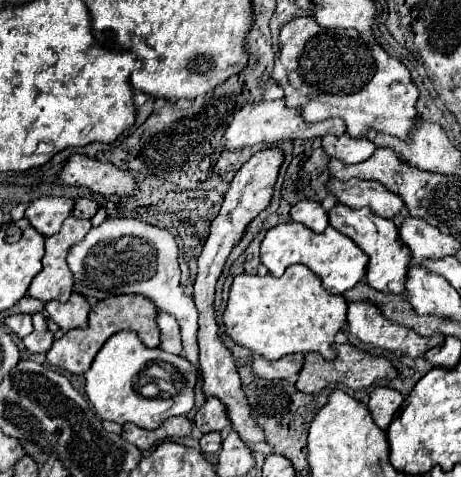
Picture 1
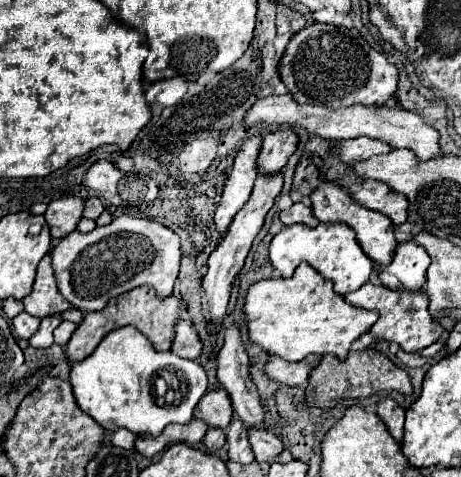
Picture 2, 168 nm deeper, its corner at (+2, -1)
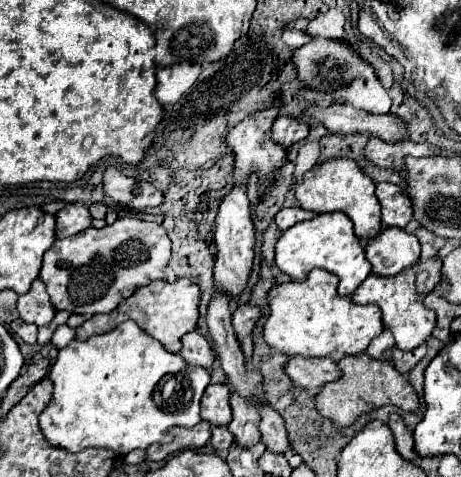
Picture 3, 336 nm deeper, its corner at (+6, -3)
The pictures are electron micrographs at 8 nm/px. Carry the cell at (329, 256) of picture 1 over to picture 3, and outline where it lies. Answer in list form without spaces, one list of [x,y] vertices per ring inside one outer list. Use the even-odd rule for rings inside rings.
[[[301,207],[281,209],[275,215],[277,227],[283,231],[275,245],[275,265],[287,273],[293,281],[301,281],[315,267],[325,269],[339,277],[339,295],[351,295],[371,273],[371,263],[365,259],[365,249],[361,241],[353,233],[353,223],[343,213],[323,213],[315,219],[313,211],[305,211]],[[309,221],[309,223],[301,223]],[[297,223],[297,225],[295,225]],[[291,227],[291,229],[289,229]],[[287,229],[287,231],[285,231]]]

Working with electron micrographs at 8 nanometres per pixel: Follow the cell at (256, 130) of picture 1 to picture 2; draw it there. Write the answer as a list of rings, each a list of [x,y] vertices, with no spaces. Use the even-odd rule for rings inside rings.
[[[289,93],[285,95],[271,95],[265,97],[261,101],[257,101],[247,117],[245,117],[245,127],[253,127],[259,123],[269,123],[269,125],[289,125],[293,129],[307,129],[309,133],[321,135],[325,139],[337,139],[337,141],[345,141],[345,139],[357,139],[361,135],[373,137],[373,139],[383,139],[389,145],[401,149],[411,149],[417,159],[427,161],[431,157],[439,157],[439,133],[429,127],[423,117],[419,113],[411,113],[405,111],[401,107],[389,107],[389,105],[375,105],[375,107],[367,107],[367,105],[351,105],[345,109],[329,109],[325,105],[299,105]]]

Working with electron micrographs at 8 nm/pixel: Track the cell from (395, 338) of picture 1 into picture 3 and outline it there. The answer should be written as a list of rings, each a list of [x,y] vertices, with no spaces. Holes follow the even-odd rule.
[[[433,257],[427,261],[417,263],[415,267],[409,267],[409,271],[403,271],[399,279],[385,279],[377,275],[369,275],[351,295],[353,303],[373,303],[383,311],[383,325],[393,333],[395,343],[401,351],[413,351],[417,349],[435,329],[435,315],[433,311],[423,307],[423,297],[435,289],[435,285],[441,279],[441,257]],[[427,271],[425,281],[425,293],[417,293],[415,279],[419,273]]]

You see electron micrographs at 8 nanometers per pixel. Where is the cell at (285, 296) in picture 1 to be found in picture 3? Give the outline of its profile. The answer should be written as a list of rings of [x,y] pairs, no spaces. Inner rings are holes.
[[[313,269],[305,281],[289,281],[267,293],[271,315],[263,325],[265,343],[289,357],[327,357],[333,353],[359,355],[369,341],[383,331],[377,305],[355,305],[349,297],[337,295],[339,279],[323,269]]]

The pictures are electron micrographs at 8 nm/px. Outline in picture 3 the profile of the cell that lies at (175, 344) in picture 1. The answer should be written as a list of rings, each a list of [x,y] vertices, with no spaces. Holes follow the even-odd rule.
[[[189,331],[181,337],[181,351],[179,355],[189,363],[189,365],[197,365],[197,367],[205,367],[209,369],[213,359],[215,359],[215,353],[211,349],[211,345],[207,343],[207,339],[197,333],[197,331]]]

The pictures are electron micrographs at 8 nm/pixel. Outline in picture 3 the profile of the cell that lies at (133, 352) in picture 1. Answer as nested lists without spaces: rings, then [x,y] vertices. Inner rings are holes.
[[[123,321],[113,331],[103,335],[93,335],[89,341],[71,341],[65,349],[59,351],[57,361],[51,369],[49,379],[53,381],[53,401],[39,417],[41,431],[49,445],[65,447],[71,453],[77,453],[87,447],[109,447],[119,455],[129,453],[131,449],[147,449],[151,443],[169,443],[173,439],[167,435],[169,427],[193,427],[201,421],[199,401],[209,385],[209,371],[203,367],[193,367],[185,363],[179,355],[169,353],[157,339],[151,339],[145,331],[137,327],[135,321]],[[163,377],[175,377],[173,399],[167,413],[153,403],[153,391]]]

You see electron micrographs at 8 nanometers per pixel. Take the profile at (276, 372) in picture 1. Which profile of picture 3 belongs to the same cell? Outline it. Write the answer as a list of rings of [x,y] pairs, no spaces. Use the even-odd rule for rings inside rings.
[[[291,357],[285,363],[285,373],[297,387],[305,389],[319,389],[321,385],[341,375],[337,363],[331,357],[313,357],[313,359]]]

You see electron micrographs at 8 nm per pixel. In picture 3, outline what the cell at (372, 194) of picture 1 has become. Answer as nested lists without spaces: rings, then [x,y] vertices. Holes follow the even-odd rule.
[[[379,183],[375,189],[375,195],[381,203],[383,223],[387,227],[401,227],[403,229],[411,221],[411,215],[413,215],[411,201],[399,185]]]

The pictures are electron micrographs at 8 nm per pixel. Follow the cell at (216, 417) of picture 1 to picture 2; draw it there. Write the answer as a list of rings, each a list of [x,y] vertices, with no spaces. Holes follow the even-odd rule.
[[[225,389],[207,391],[205,397],[201,397],[201,401],[197,403],[195,417],[201,419],[201,421],[205,421],[209,427],[225,429],[229,425],[231,417],[233,417],[231,399],[225,393]]]

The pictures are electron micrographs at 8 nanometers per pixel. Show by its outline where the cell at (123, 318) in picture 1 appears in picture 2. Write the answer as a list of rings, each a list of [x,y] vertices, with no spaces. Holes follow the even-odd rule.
[[[141,285],[133,291],[127,291],[119,297],[115,297],[113,301],[107,303],[107,307],[103,311],[93,311],[87,313],[85,319],[77,325],[71,341],[67,343],[67,359],[69,361],[81,361],[87,355],[91,355],[95,351],[95,347],[99,345],[99,341],[113,329],[125,327],[125,325],[133,325],[137,327],[151,343],[157,351],[169,351],[171,349],[171,341],[173,341],[173,329],[175,323],[181,317],[181,307],[183,307],[183,299],[169,295],[169,297],[159,297],[155,293],[153,287],[149,285]]]

